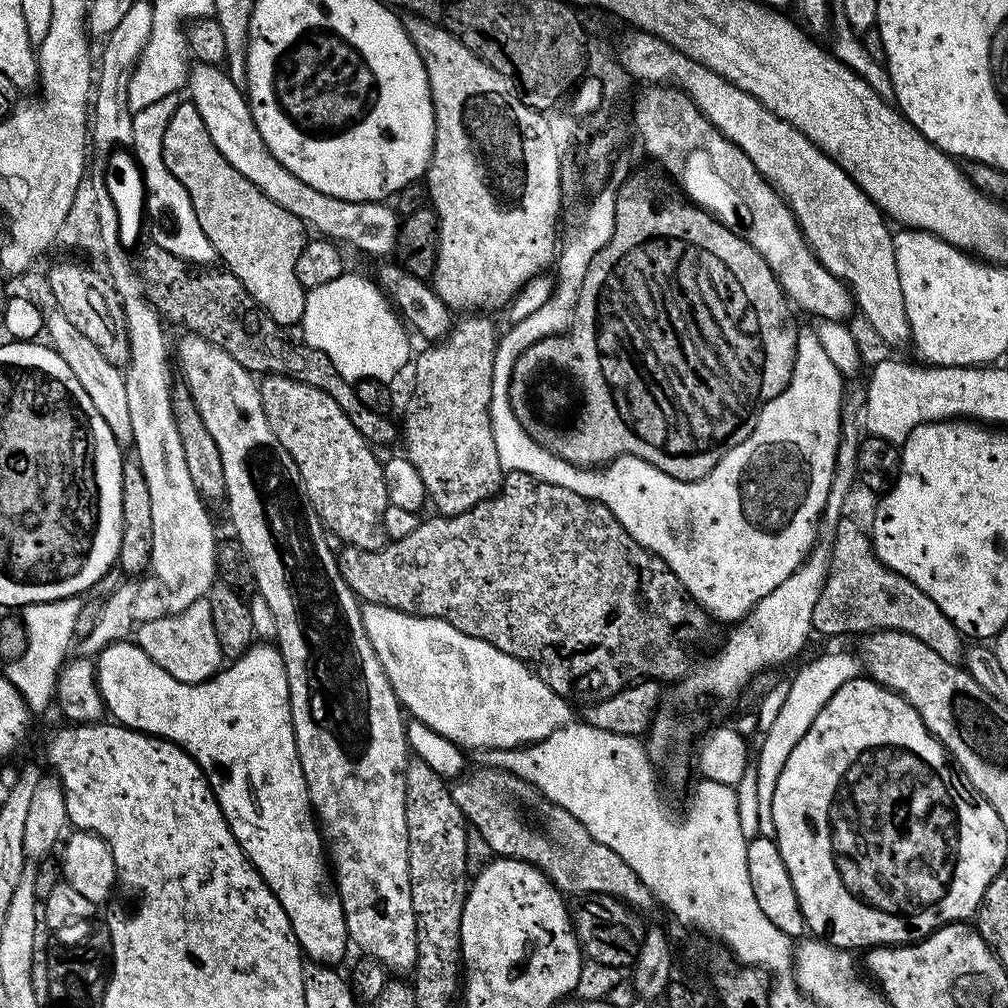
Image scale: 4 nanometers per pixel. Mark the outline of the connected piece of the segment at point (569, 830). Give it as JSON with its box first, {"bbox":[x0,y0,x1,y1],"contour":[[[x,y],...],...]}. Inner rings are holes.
{"bbox":[451,767,654,910],"contour":[[[479,767],[460,776],[451,785],[451,791],[467,823],[474,832],[476,827],[477,834],[488,843],[492,854],[533,864],[565,894],[597,892],[618,898],[637,910],[654,904],[652,891],[644,885],[642,878],[638,878],[610,846],[602,846],[570,810],[562,810],[562,806],[550,802],[550,798],[542,795],[533,784],[512,772]]]}

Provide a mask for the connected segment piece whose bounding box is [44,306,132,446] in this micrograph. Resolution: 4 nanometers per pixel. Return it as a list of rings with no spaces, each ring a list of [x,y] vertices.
[[[52,306],[44,312],[44,326],[47,339],[51,347],[56,349],[57,354],[70,366],[74,373],[74,378],[78,378],[78,383],[82,385],[82,390],[90,394],[90,402],[94,402],[94,410],[102,414],[102,422],[110,426],[114,438],[122,446],[132,444],[132,427],[130,426],[130,405],[126,399],[126,382],[121,365],[110,362],[86,334],[81,334],[74,325],[68,321],[66,314],[62,314],[59,308]]]

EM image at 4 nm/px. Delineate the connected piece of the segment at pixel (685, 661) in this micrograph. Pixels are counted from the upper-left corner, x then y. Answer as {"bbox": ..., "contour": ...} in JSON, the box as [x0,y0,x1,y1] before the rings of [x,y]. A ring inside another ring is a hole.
{"bbox":[338,472,710,702],"contour":[[[521,472],[507,473],[499,492],[489,500],[478,502],[476,506],[457,516],[432,514],[429,520],[421,519],[417,528],[411,530],[406,537],[389,539],[388,543],[378,550],[364,550],[351,546],[341,549],[338,552],[340,573],[348,589],[361,601],[385,604],[411,616],[429,616],[450,622],[450,626],[462,630],[462,634],[482,638],[498,650],[518,658],[540,676],[542,682],[546,682],[560,696],[572,702],[605,700],[635,684],[637,680],[683,681],[694,664],[692,647],[707,634],[710,623],[708,613],[689,592],[684,591],[682,582],[673,574],[670,566],[666,566],[662,558],[646,551],[629,532],[624,531],[622,522],[618,522],[618,518],[614,518],[614,514],[610,514],[606,506],[602,506],[597,500],[582,498],[582,494],[574,494],[574,490],[542,482]]]}

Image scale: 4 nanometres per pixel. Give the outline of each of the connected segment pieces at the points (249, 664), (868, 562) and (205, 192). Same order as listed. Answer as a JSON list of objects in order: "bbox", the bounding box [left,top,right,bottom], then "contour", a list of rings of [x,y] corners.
[{"bbox":[94,642,350,966],"contour":[[[135,642],[106,646],[95,657],[94,663],[96,684],[107,715],[115,723],[125,724],[135,732],[174,742],[194,758],[208,779],[210,790],[238,846],[242,846],[249,862],[256,867],[266,886],[270,886],[282,910],[286,910],[301,952],[309,961],[325,966],[339,965],[344,951],[350,948],[348,927],[340,892],[326,863],[326,849],[298,758],[290,710],[290,686],[279,647],[272,642],[253,643],[246,654],[221,667],[211,680],[203,680],[200,684],[178,682],[178,678],[166,674],[166,670],[162,670],[162,666],[150,659]]]},{"bbox":[813,519,966,664],"contour":[[[840,519],[832,539],[830,570],[814,606],[813,629],[824,636],[894,630],[910,634],[918,638],[918,642],[926,642],[926,646],[930,646],[930,650],[936,651],[941,658],[946,658],[946,662],[960,664],[964,659],[966,640],[954,622],[938,610],[938,602],[934,602],[934,598],[918,590],[918,586],[902,578],[902,574],[887,568],[878,558],[865,525],[863,528],[858,521],[848,519]]]},{"bbox":[162,102,306,326],"contour":[[[182,102],[178,110],[174,110],[174,118],[170,118],[170,126],[166,126],[166,138],[162,138],[162,158],[166,162],[166,170],[182,186],[186,186],[186,194],[192,203],[194,214],[198,214],[198,223],[202,225],[202,234],[210,238],[214,246],[219,263],[227,271],[233,272],[246,286],[246,290],[262,306],[270,318],[281,326],[299,325],[300,319],[304,317],[306,306],[306,290],[302,282],[298,282],[298,254],[302,254],[306,243],[306,225],[303,220],[290,214],[290,210],[282,210],[278,202],[270,202],[254,182],[242,178],[222,154],[218,154],[218,146],[210,142],[210,134],[206,130],[206,122],[202,122],[202,114],[198,114],[195,104]]]}]

